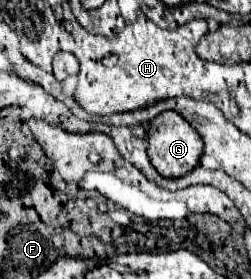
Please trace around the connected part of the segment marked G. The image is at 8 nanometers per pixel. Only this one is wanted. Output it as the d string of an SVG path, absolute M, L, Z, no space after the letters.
M162 112L150 122L148 156L150 156L150 162L158 170L160 176L164 176L164 178L182 178L182 176L190 174L200 164L202 152L204 152L202 136L180 114Z

